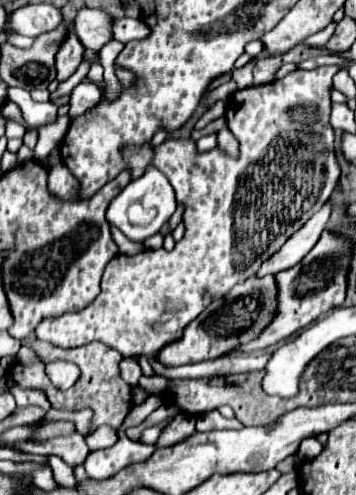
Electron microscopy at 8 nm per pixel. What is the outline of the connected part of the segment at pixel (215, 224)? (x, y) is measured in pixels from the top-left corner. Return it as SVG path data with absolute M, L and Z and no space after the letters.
M326 65L312 71L292 71L278 81L236 91L228 101L226 121L240 145L238 159L226 157L220 147L198 153L194 139L168 137L158 147L150 143L126 145L122 157L126 159L126 171L132 181L138 179L148 165L154 165L168 177L176 193L176 203L184 205L184 237L172 251L142 251L132 257L116 255L104 269L100 295L86 309L40 321L34 335L64 349L100 341L122 353L122 357L156 355L158 349L178 341L186 325L212 301L224 297L236 283L256 275L262 261L274 255L274 251L330 199L338 183L340 165L336 161L334 129L330 125L330 89L332 77L340 69L340 65Z

